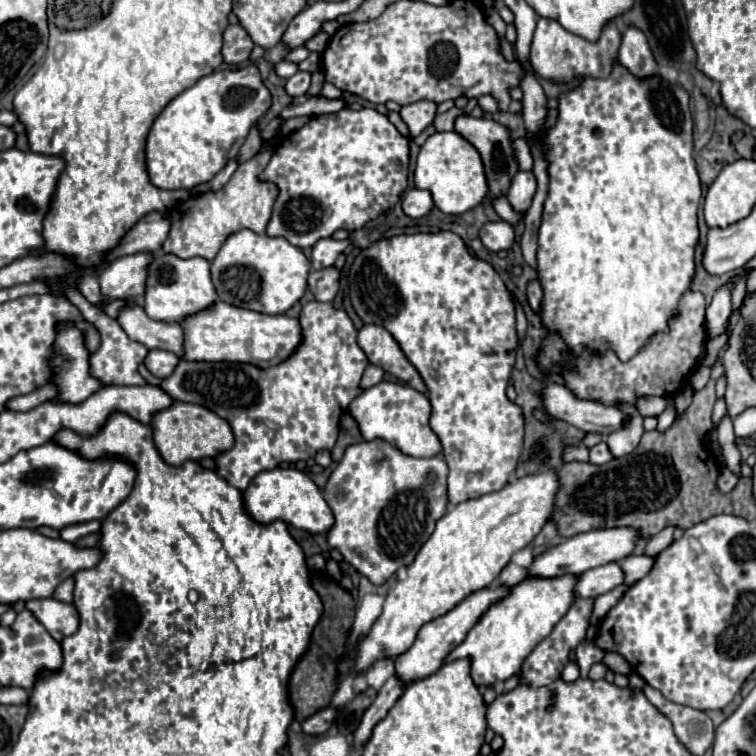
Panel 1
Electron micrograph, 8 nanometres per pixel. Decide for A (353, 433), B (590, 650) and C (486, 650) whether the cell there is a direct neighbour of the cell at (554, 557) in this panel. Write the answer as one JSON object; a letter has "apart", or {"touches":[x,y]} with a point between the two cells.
{"A":"apart","B":"apart","C":{"touches":[553,577]}}

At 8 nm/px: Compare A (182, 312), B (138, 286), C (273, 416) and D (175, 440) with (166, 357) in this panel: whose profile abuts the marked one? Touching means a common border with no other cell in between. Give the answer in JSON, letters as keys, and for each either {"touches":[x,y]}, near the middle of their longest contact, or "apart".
{"A":"apart","B":"apart","C":{"touches":[173,371]},"D":"apart"}

